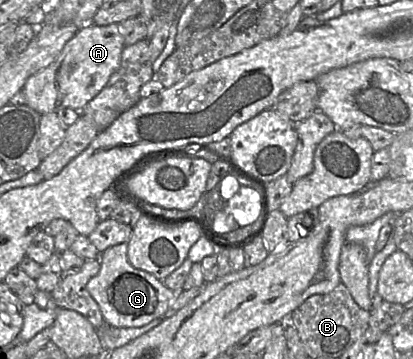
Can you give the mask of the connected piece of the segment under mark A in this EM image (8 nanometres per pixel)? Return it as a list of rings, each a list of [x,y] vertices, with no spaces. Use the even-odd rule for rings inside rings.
[[[86,23],[65,44],[55,61],[27,79],[21,90],[26,104],[40,115],[56,112],[60,108],[81,111],[119,68],[124,47],[124,38],[117,23],[105,26]]]

